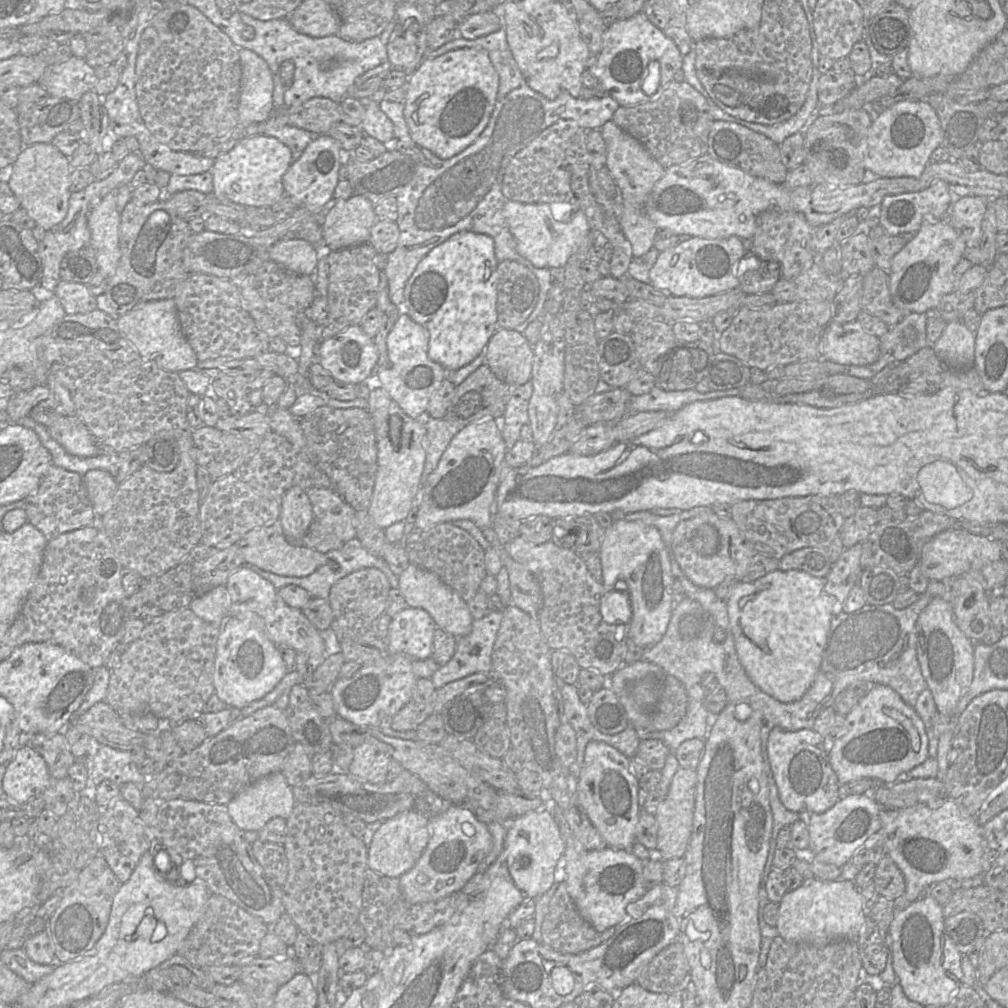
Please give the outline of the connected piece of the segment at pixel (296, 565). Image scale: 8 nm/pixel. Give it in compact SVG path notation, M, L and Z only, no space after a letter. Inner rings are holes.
M279 522L248 532L238 541L237 545L245 563L252 564L261 570L280 576L305 577L315 572L327 562L326 555L322 553L306 547L290 545L285 539Z

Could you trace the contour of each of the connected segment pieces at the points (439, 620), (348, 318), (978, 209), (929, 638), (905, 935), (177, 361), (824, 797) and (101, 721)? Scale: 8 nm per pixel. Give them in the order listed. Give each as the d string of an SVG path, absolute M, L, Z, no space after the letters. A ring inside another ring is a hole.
M410 563L398 578L398 589L401 591L407 606L426 610L434 619L437 628L443 629L456 637L465 636L471 632L473 619L467 603L457 591L446 585L437 574Z
M368 242L331 251L327 256L328 274L328 316L319 329L319 343L329 339L349 326L359 325L364 315L377 301L379 269L373 262L377 252Z
M963 196L951 204L952 225L967 245L979 244L982 237L982 220L992 199L981 196Z
M935 597L920 613L916 622L917 658L922 675L933 695L937 710L946 718L953 718L961 696L972 683L974 646L957 626L953 608L947 598Z
M931 895L919 897L901 911L895 911L889 928L893 969L906 997L923 1006L944 1006L962 985L962 954L944 926L943 906Z
M174 298L150 300L138 304L117 320L123 336L132 344L142 359L155 363L170 372L194 370L198 359L184 336Z
M774 727L768 736L767 755L783 806L796 813L820 813L838 800L839 782L828 754L823 749L823 738L813 729L785 731Z
M99 702L81 716L74 718L70 726L90 735L97 744L122 751L133 751L144 745L147 733L126 728L122 716L106 702Z

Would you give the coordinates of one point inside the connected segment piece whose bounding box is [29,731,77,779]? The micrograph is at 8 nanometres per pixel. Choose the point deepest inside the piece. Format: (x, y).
(55, 749)

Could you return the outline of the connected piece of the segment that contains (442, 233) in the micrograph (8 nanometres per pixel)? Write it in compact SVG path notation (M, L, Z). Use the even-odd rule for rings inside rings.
M503 5L495 6L492 12L500 17L499 30L472 40L455 37L436 50L430 50L427 47L424 53L424 59L426 59L435 58L459 48L483 48L488 52L490 61L499 75L496 103L489 122L480 136L466 149L449 159L440 159L412 140L403 114L404 103L384 99L379 102L381 111L394 126L394 137L388 142L391 144L391 149L409 156L415 164L412 179L396 196L398 215L395 222L399 228L399 239L395 250L388 254L383 272L388 280L389 298L399 309L400 315L404 303L405 285L419 262L433 248L461 231L488 235L494 241L497 261L516 261L527 267L538 280L537 303L528 318L514 328L522 333L543 311L551 288L551 274L549 268L537 268L517 252L516 241L503 215L506 199L502 194L501 186L506 167L516 153L558 120L573 120L586 131L600 130L606 122L611 121L620 105L610 95L582 99L574 98L563 90L555 99L549 100L531 89L507 43Z

